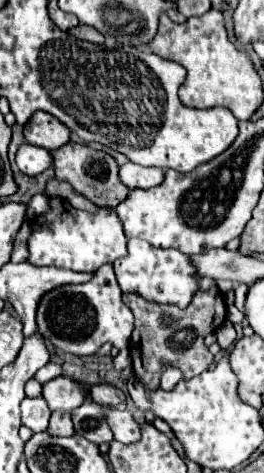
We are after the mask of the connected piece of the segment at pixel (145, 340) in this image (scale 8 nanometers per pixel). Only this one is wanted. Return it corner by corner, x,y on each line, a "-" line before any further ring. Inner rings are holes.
214,286
210,290
194,292
194,298
190,300
190,306
186,306
186,310
180,310
174,304
150,302
150,300
142,298
140,294
122,294
122,302
134,312
134,318
136,318
136,328
134,328
134,336
132,336
134,346
130,350
132,368
134,368
134,374
138,376
138,380
148,390
158,388
162,362
170,362
170,364
178,366
188,380
202,374
204,370
208,370
214,356
204,346
204,338
208,334
212,334
228,316
228,310
226,310
226,304
224,304
224,298
222,298
222,292
218,286
-
162,314
174,316
176,324
172,324
170,328
160,326

